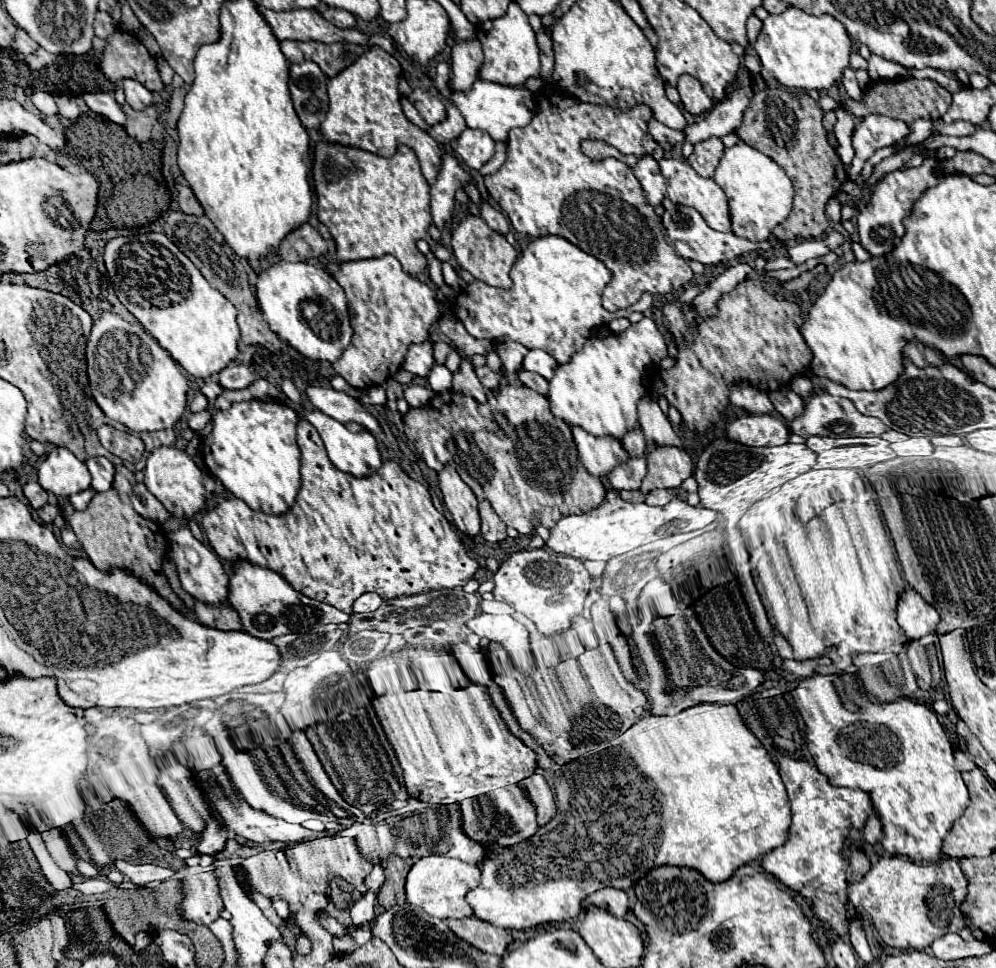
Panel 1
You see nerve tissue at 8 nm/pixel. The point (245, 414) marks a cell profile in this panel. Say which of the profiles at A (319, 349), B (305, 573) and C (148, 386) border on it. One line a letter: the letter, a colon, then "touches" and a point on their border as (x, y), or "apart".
A: apart
B: touches (299, 487)
C: apart

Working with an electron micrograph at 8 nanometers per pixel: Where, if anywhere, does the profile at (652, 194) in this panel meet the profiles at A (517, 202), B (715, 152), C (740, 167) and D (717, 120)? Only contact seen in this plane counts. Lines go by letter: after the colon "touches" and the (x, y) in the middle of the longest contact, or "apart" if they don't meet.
A: touches (641, 187)
B: apart
C: apart
D: apart

